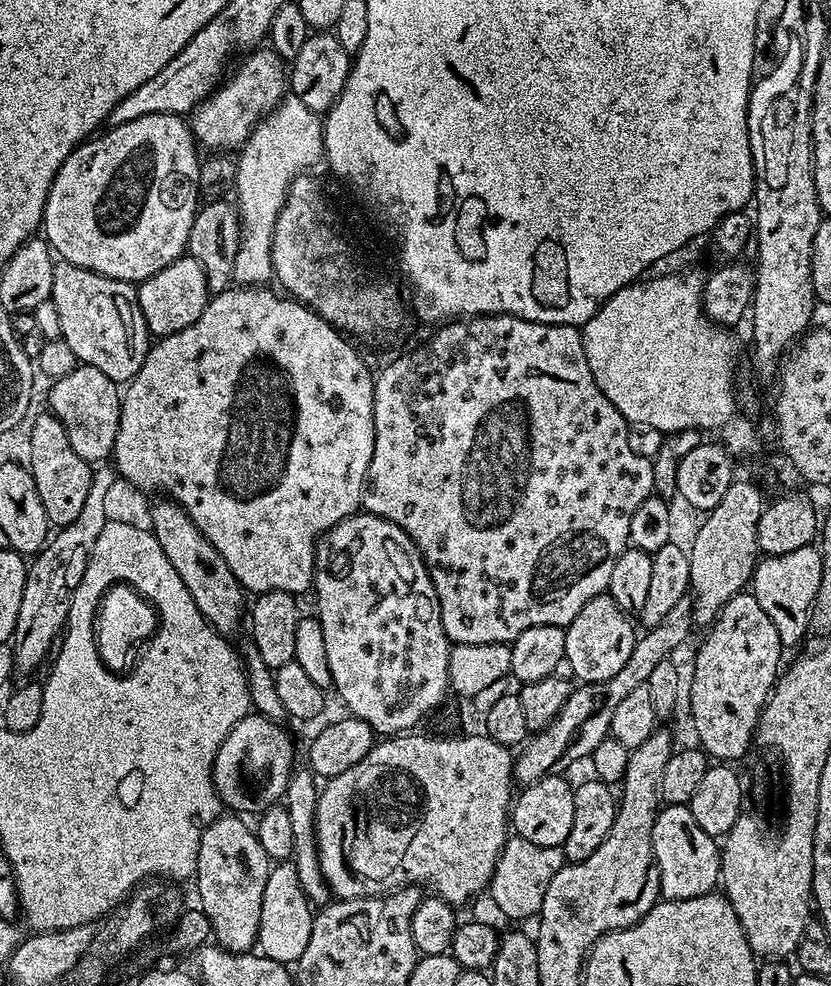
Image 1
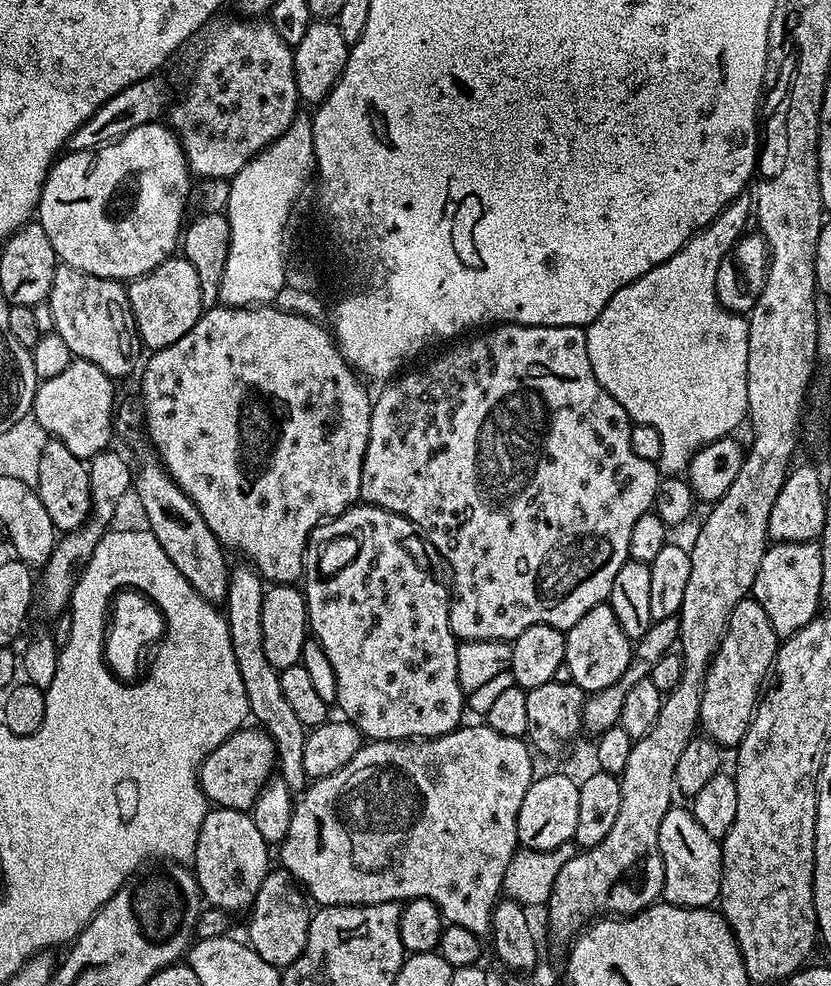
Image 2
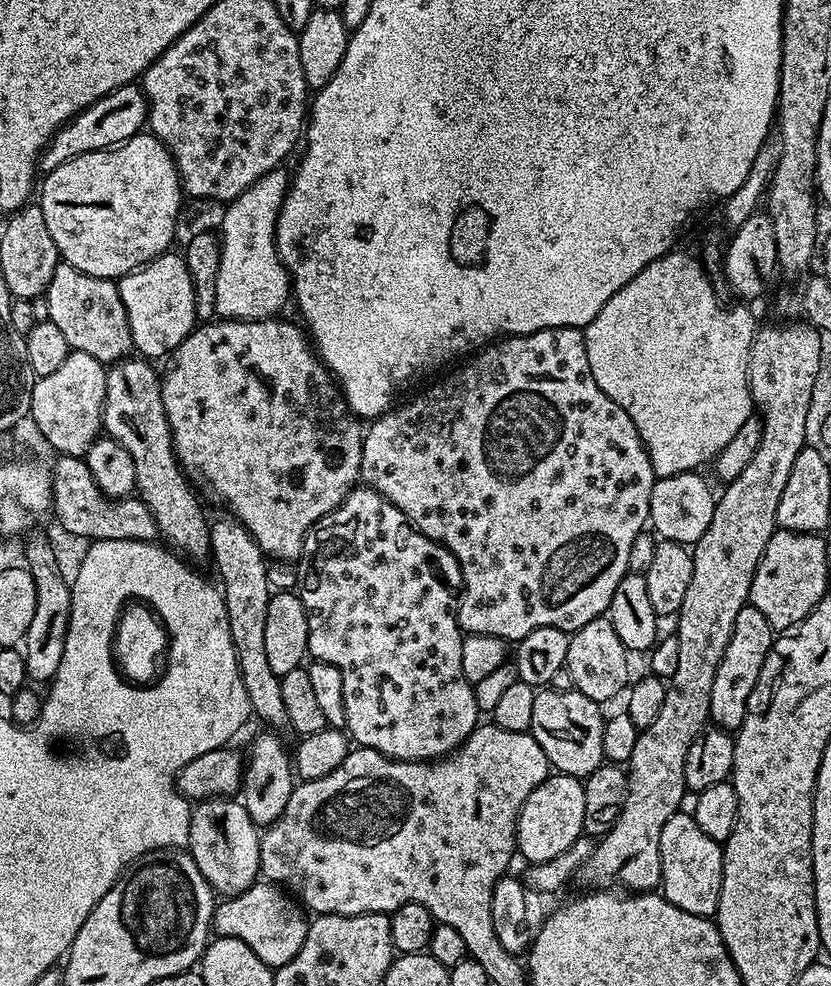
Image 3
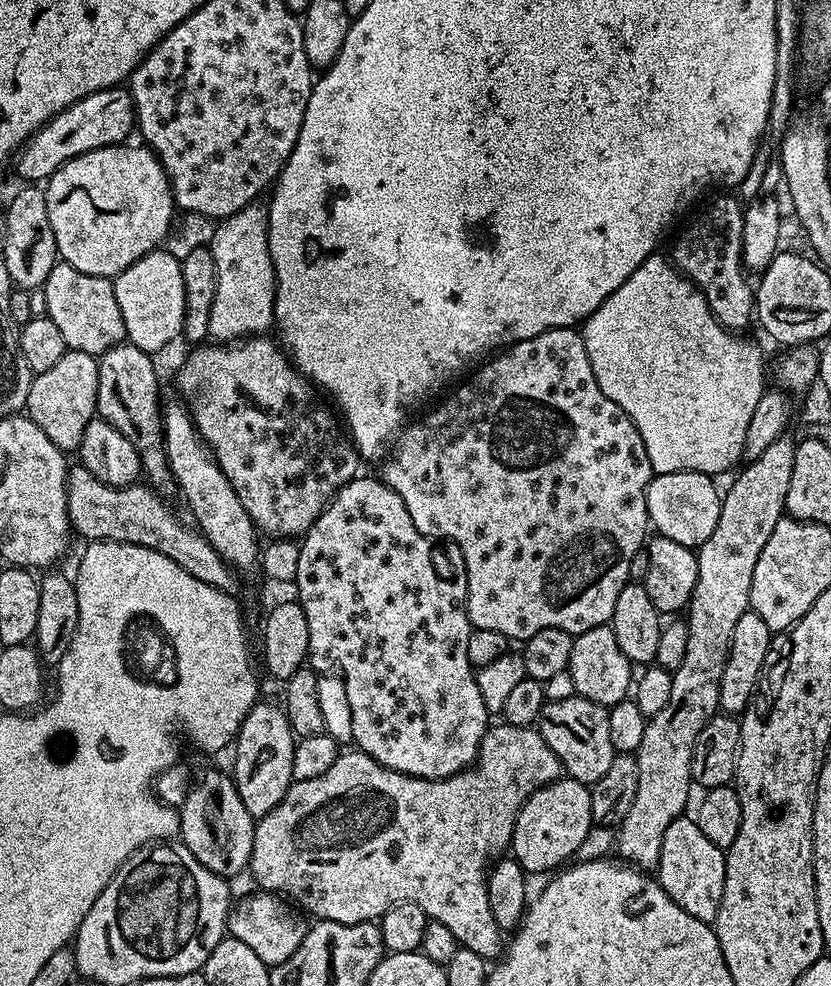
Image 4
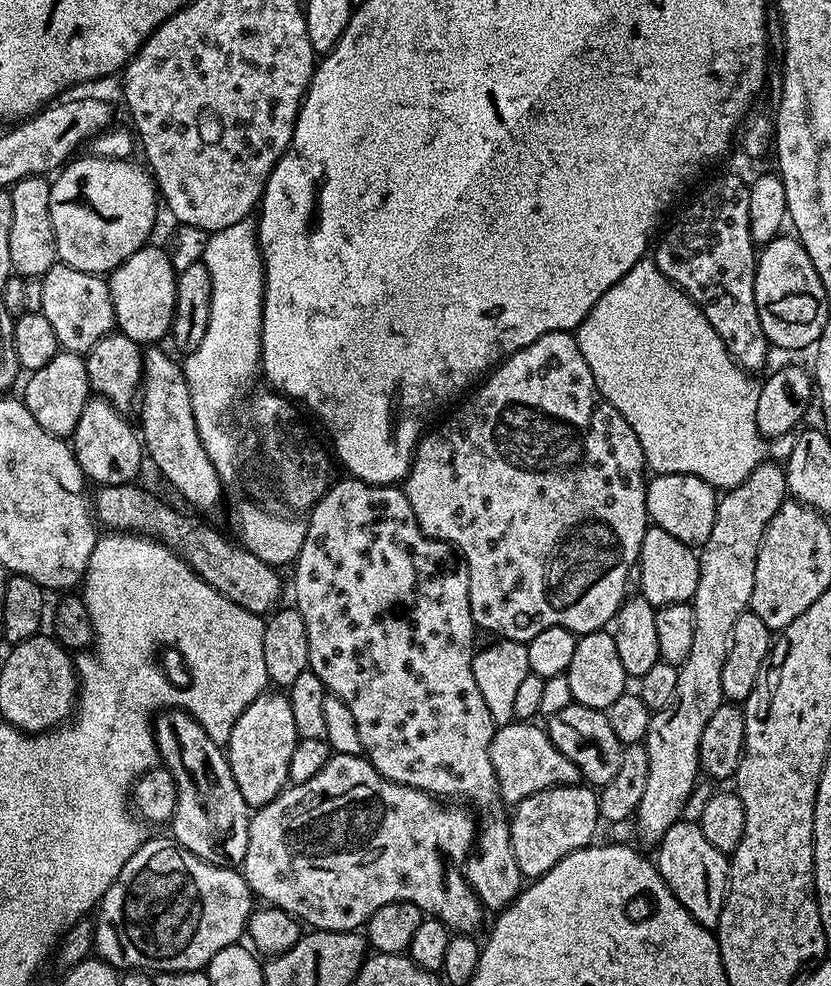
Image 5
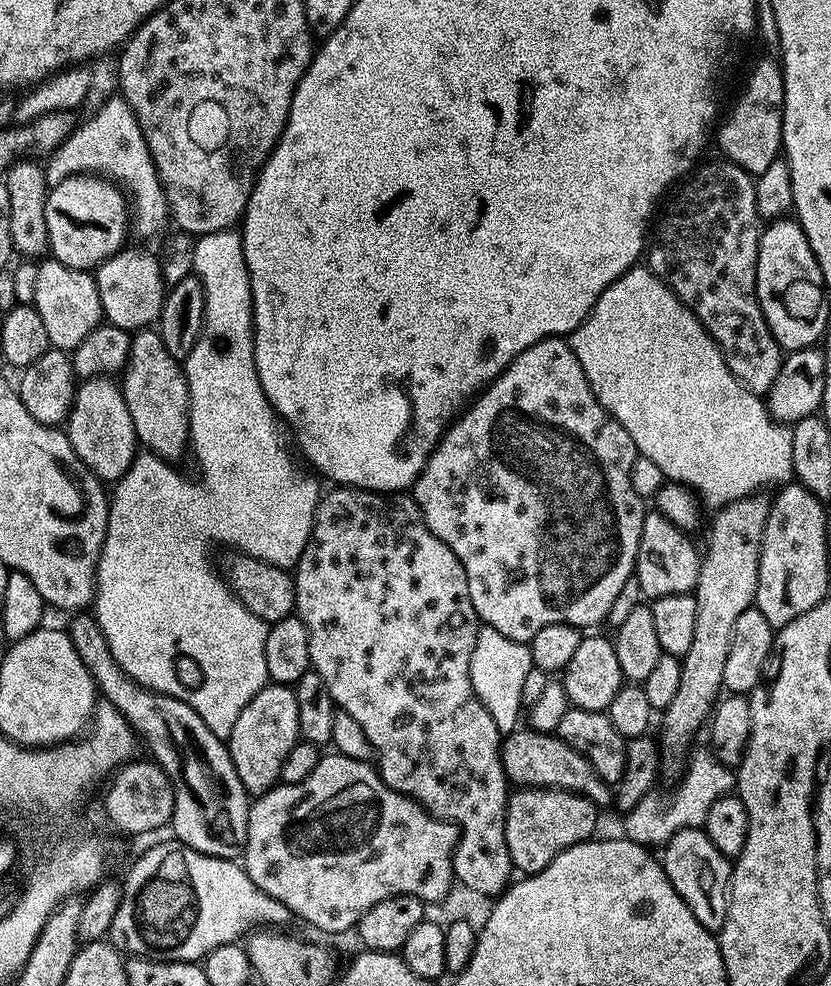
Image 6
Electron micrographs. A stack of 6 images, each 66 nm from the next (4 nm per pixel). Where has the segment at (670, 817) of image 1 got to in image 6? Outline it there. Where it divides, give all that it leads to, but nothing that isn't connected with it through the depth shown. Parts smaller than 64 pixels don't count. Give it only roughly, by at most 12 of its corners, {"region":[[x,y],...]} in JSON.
{"region":[[703,827],[663,845],[666,878],[690,914],[719,933],[732,864]]}

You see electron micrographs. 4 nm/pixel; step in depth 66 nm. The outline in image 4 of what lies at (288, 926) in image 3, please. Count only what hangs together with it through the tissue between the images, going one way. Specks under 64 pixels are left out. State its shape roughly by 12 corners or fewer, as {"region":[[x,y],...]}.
{"region":[[256,890],[237,899],[226,932],[264,964],[298,950],[305,917],[287,899]]}

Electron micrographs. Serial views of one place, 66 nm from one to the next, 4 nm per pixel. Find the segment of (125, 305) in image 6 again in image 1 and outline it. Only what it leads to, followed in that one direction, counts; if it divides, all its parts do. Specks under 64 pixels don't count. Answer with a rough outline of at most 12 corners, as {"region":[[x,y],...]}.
{"region":[[185,254],[139,281],[149,333],[186,330],[210,293],[202,266]]}

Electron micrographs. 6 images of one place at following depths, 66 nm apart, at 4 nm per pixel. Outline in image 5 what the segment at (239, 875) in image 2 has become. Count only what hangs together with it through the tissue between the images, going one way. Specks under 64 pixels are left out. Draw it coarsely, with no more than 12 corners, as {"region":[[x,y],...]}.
{"region":[[161,711],[176,783],[171,839],[243,865],[250,809],[225,749],[189,712]]}

